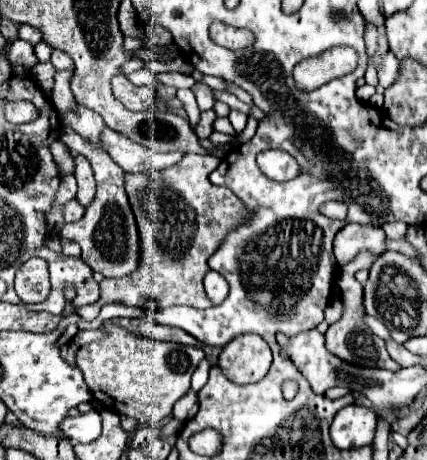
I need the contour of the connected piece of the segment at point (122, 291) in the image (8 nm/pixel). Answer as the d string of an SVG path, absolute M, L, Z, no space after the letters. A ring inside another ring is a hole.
M186 154L184 160L172 168L166 168L162 172L146 172L146 174L126 174L126 194L130 200L130 206L136 216L138 224L138 234L140 234L140 266L132 274L124 278L104 278L99 283L100 296L99 300L91 306L84 306L76 310L82 318L87 321L95 319L101 307L110 302L124 302L128 306L140 306L144 308L148 302L156 304L156 308L166 308L174 304L186 304L194 308L208 308L210 300L206 298L204 292L204 276L210 270L208 268L208 258L218 250L220 242L232 232L238 230L250 216L252 210L242 206L242 202L228 190L214 186L208 180L208 174L216 170L220 164L218 158L210 154Z

